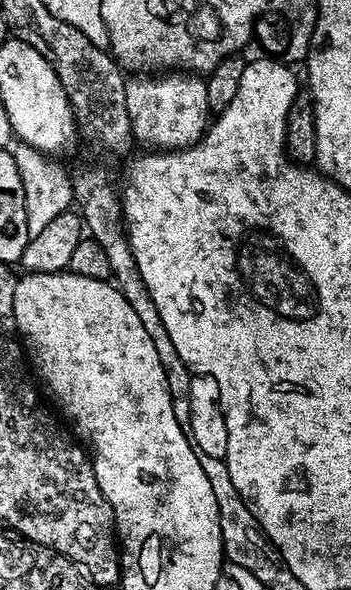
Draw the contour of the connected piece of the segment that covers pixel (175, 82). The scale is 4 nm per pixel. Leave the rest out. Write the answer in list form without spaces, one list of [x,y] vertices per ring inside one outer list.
[[[176,70],[171,74],[132,74],[125,79],[126,110],[132,123],[132,138],[138,145],[148,144],[152,150],[175,150],[189,148],[197,144],[208,131],[210,109],[208,107],[208,86],[205,77],[200,74],[185,74]]]

